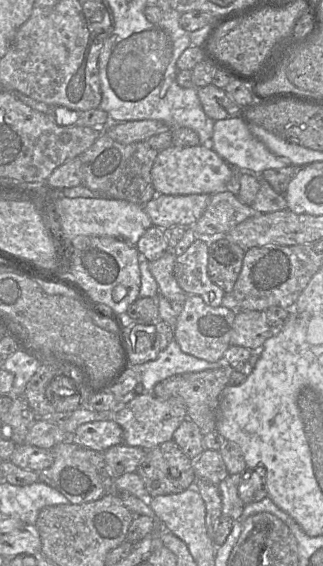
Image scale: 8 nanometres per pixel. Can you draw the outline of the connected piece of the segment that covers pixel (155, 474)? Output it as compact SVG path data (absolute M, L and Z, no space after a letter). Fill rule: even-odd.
M173 439L147 450L137 469L149 497L183 492L193 487L193 462Z

